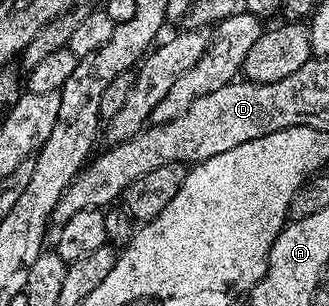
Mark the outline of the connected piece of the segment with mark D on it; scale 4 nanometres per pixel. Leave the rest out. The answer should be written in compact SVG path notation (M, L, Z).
M234 82L199 98L182 116L175 117L171 122L146 127L144 132L130 140L106 147L106 152L83 168L63 198L59 198L52 223L57 226L65 224L71 214L79 214L88 208L109 208L118 198L124 197L129 187L143 178L143 174L151 174L151 170L159 170L159 166L192 166L207 158L215 158L215 154L235 150L235 146L243 146L243 142L275 134L281 130L283 122L287 122L287 116L277 116L275 110L285 108L285 102L281 100L285 100L285 84L269 88L266 84Z

